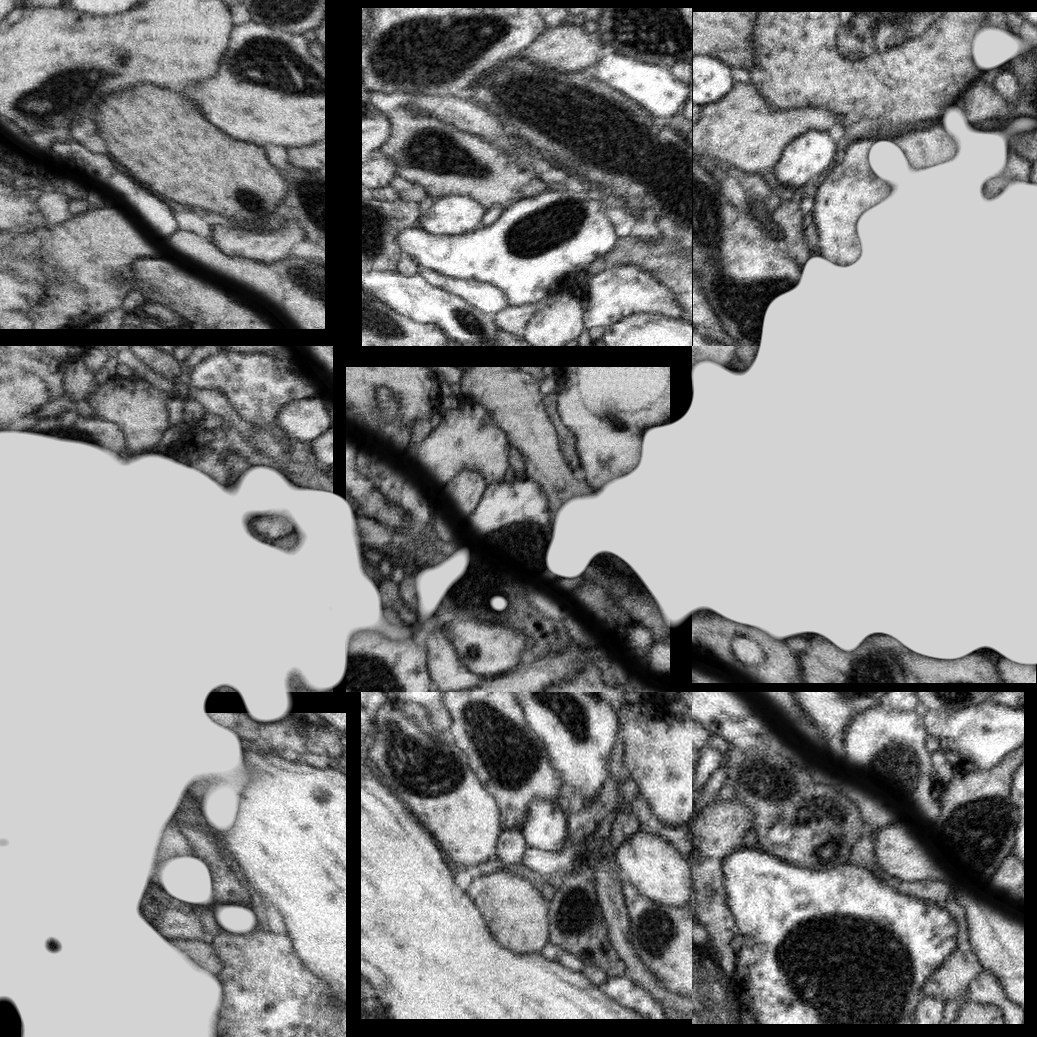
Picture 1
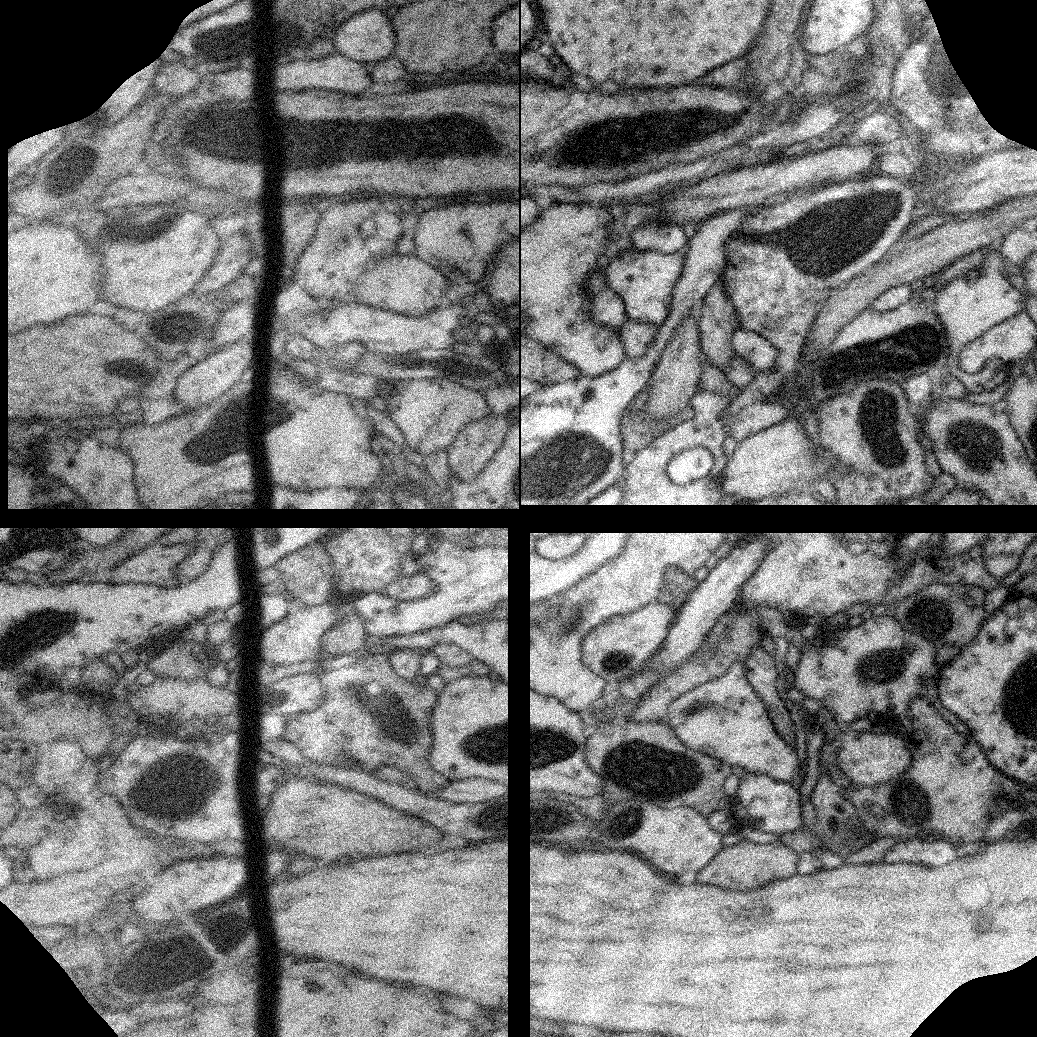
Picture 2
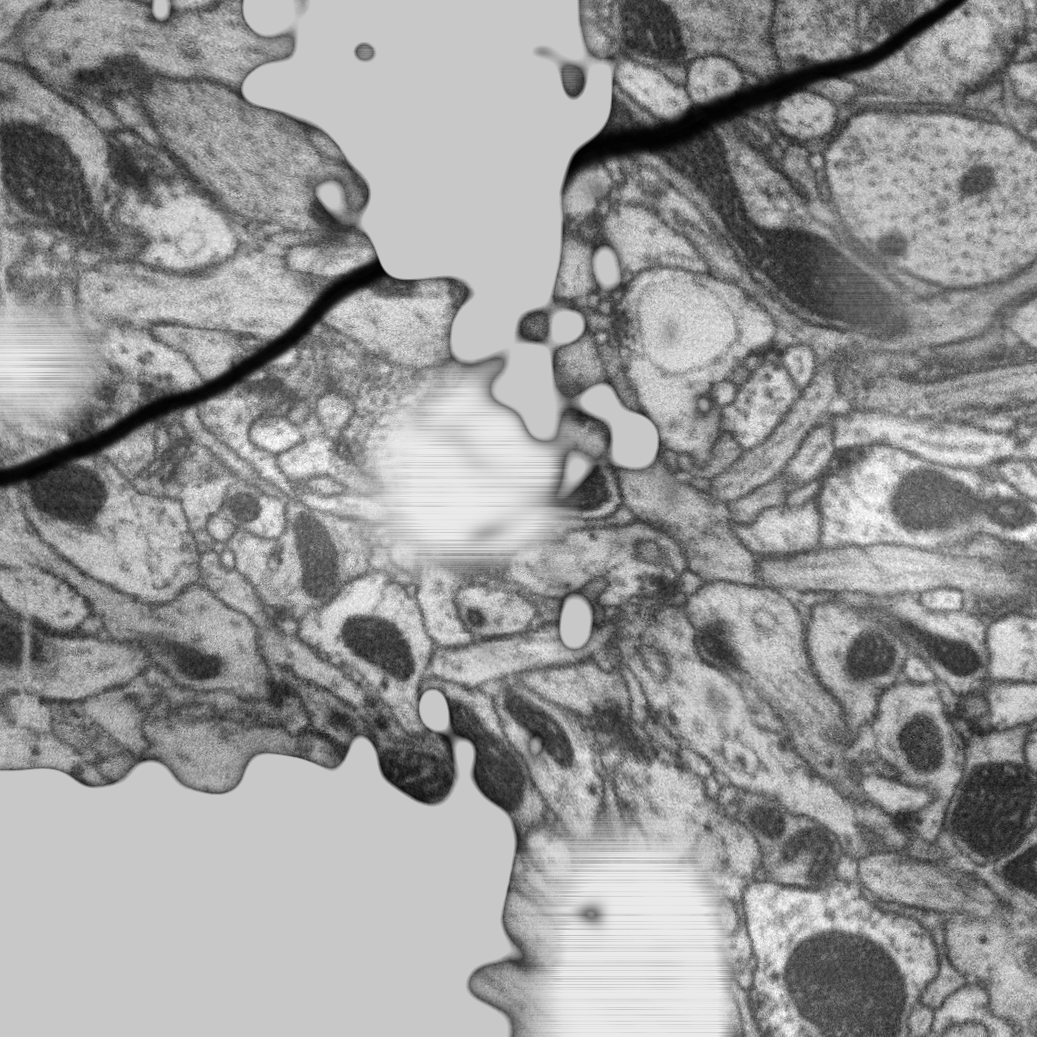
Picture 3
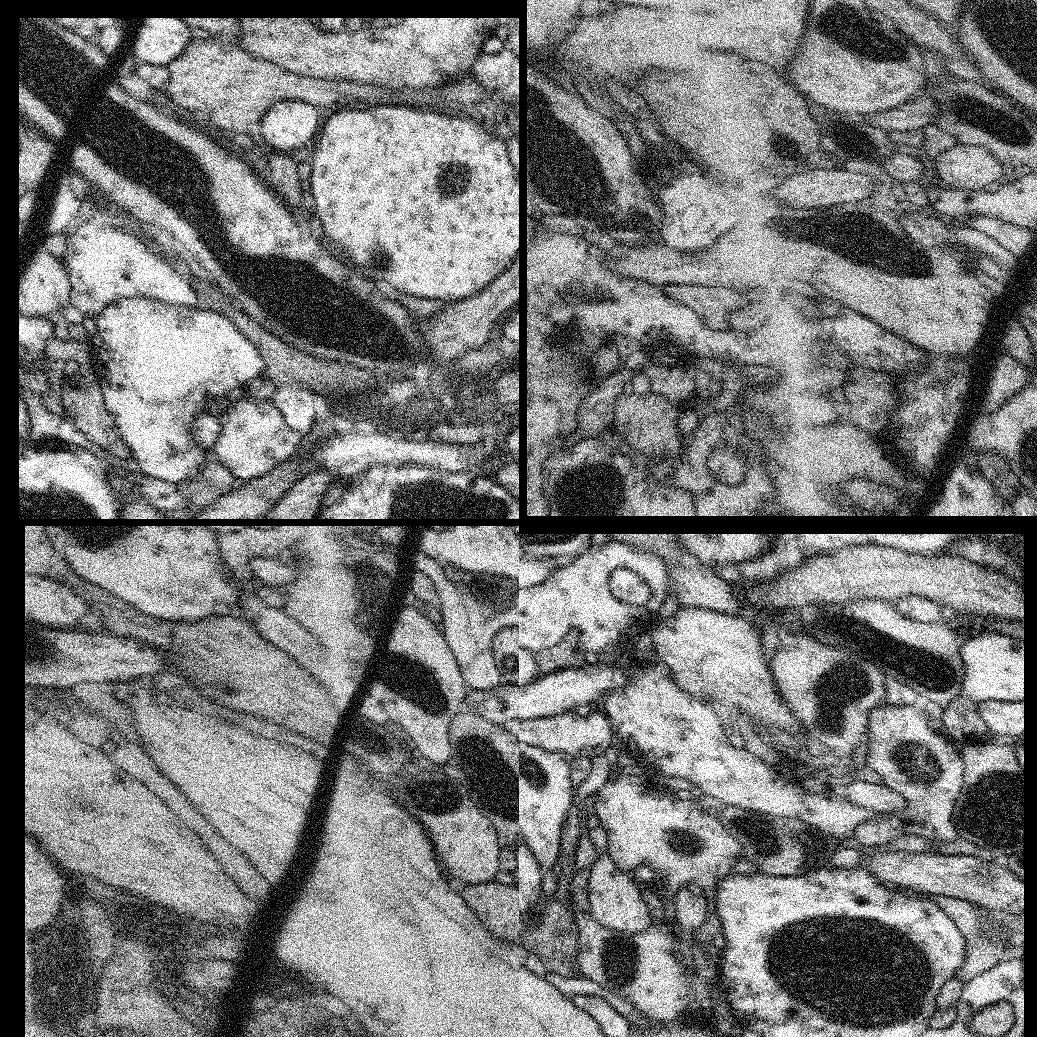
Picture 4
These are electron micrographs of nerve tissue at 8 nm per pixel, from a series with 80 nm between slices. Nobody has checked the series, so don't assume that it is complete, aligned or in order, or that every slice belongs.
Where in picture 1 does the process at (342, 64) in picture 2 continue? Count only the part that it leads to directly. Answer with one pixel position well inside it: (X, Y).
(652, 85)

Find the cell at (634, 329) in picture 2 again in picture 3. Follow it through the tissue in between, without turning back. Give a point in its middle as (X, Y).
(728, 452)

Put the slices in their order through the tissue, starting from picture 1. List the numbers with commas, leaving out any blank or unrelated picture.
1, 3, 4, 2

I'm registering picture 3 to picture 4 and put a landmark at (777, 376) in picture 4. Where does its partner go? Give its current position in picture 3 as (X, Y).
(248, 386)

